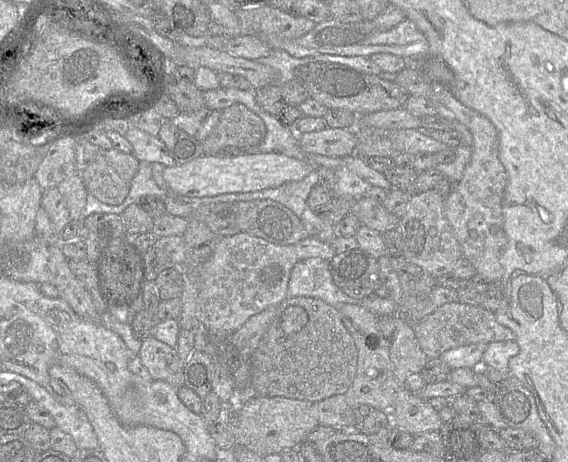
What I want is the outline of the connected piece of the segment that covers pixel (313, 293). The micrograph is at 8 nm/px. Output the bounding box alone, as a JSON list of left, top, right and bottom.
[287,258,361,304]

